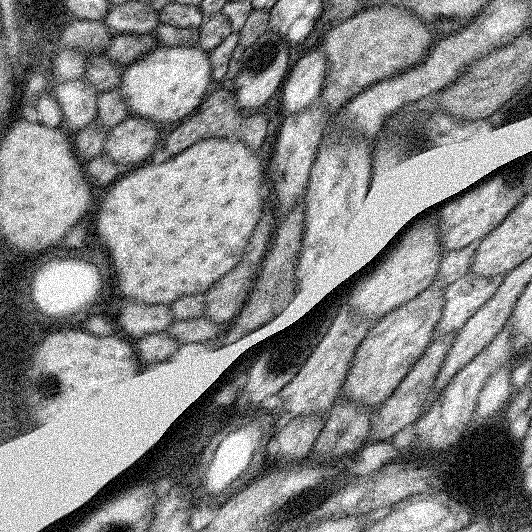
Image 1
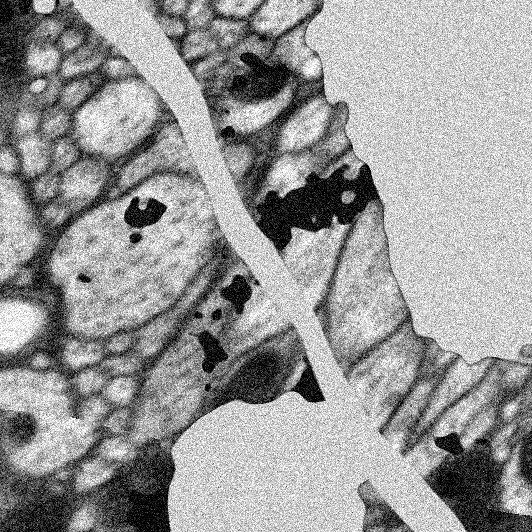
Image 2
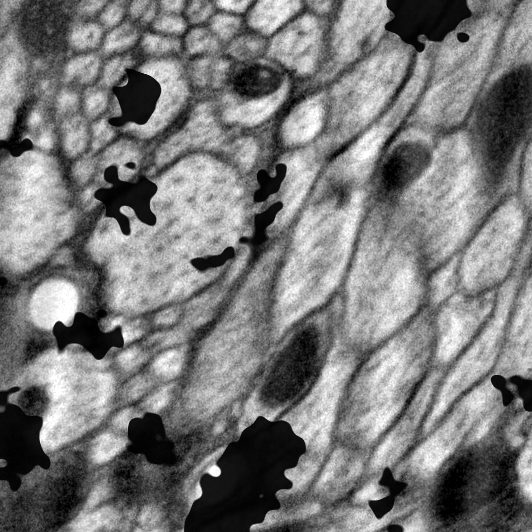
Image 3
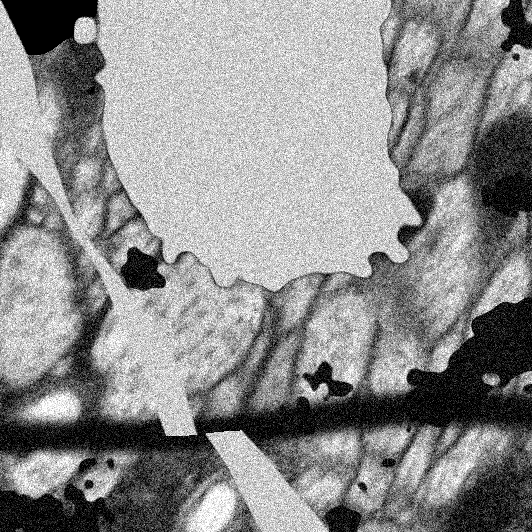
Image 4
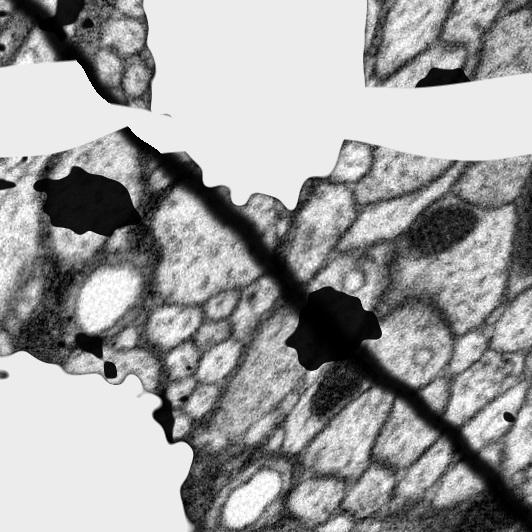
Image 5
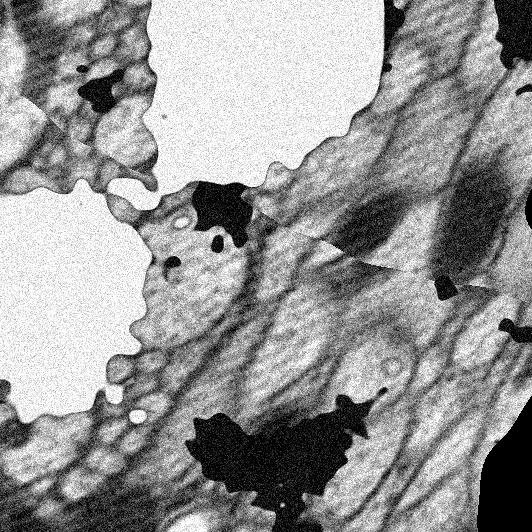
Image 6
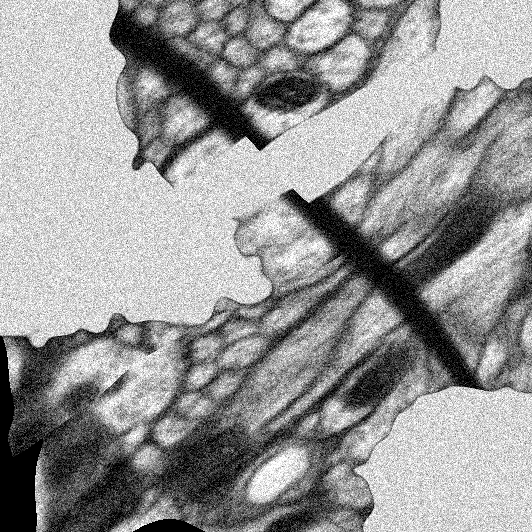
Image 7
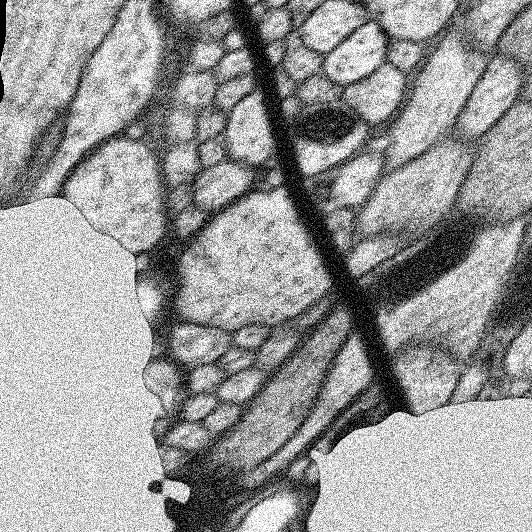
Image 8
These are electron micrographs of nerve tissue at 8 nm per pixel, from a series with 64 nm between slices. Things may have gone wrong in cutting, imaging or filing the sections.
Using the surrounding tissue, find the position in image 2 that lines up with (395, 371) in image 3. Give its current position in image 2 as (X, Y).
(377, 385)

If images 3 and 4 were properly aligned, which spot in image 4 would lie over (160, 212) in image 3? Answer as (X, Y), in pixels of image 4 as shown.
(187, 289)

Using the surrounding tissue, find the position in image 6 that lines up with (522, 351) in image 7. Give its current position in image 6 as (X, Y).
(452, 371)

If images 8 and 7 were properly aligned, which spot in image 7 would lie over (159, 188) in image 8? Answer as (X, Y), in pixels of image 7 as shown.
(128, 116)

